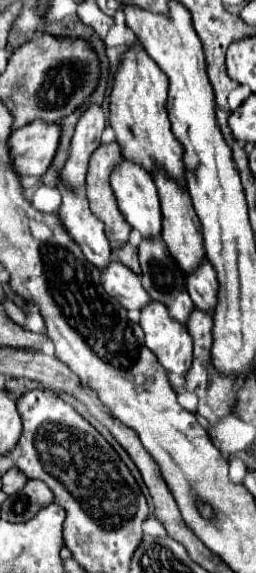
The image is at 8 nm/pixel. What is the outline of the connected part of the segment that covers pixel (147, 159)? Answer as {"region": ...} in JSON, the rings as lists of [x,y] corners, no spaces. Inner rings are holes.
{"region":[[[140,43],[130,47],[122,65],[116,71],[112,93],[110,93],[110,125],[116,133],[116,141],[122,147],[122,157],[132,159],[132,163],[140,163],[144,171],[152,175],[156,167],[164,167],[180,187],[186,189],[186,167],[184,167],[184,151],[182,143],[172,133],[172,123],[168,119],[168,79],[160,71],[160,67],[148,57]]]}

